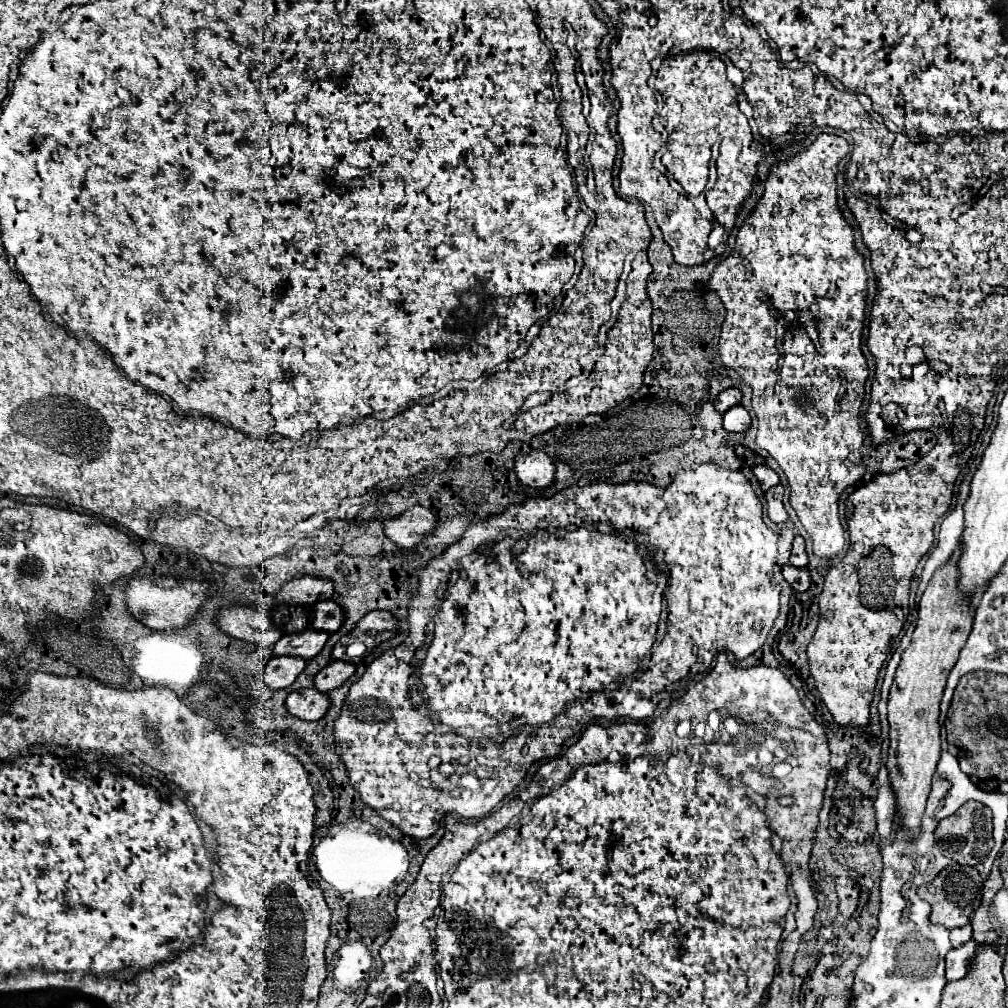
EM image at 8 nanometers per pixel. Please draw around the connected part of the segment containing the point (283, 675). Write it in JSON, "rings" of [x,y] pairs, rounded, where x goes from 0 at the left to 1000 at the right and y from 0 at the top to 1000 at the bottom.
{"rings":[[[273,651],[273,653],[267,655],[267,659],[261,665],[261,677],[265,677],[265,681],[271,683],[271,685],[285,683],[301,667],[303,659],[305,657],[301,653],[293,653],[293,651]]]}

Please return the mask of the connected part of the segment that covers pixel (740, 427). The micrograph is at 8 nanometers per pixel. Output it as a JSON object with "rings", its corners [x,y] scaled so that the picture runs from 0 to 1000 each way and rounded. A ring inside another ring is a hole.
{"rings":[[[735,401],[723,405],[721,411],[717,411],[717,425],[721,429],[739,429],[743,423],[745,423],[745,413]]]}

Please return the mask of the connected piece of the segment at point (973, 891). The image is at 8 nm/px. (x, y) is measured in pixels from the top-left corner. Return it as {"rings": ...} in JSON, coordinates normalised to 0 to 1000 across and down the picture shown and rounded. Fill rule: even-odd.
{"rings":[[[951,859],[951,861],[938,861],[924,877],[916,877],[910,881],[912,891],[920,893],[924,897],[924,907],[922,913],[926,917],[938,919],[938,921],[951,921],[961,917],[961,909],[967,901],[971,901],[973,897],[973,885],[975,885],[975,873],[971,869],[971,865],[963,859]]]}

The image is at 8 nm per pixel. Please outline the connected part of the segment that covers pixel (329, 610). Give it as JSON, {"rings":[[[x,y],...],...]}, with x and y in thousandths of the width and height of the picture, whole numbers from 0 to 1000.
{"rings":[[[320,595],[309,603],[307,621],[324,625],[324,627],[332,627],[340,619],[340,613],[342,613],[340,605],[330,595]]]}

